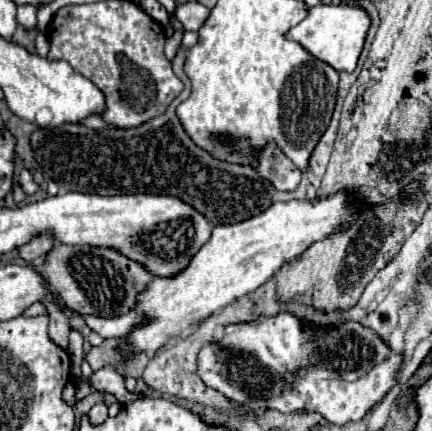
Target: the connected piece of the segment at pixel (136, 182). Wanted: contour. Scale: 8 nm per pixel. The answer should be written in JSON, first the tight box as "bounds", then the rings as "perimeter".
{"bounds":[32,46,272,224],"perimeter":[[[180,46],[172,66],[174,74],[184,82],[184,90],[164,114],[126,130],[92,130],[76,124],[38,130],[32,134],[38,168],[56,180],[64,192],[98,196],[172,194],[194,206],[212,224],[242,222],[244,218],[264,212],[272,204],[272,184],[260,178],[252,166],[214,158],[210,152],[196,146],[182,128],[182,122],[176,116],[176,106],[190,96],[190,82],[184,74],[184,58],[186,48]]]}

